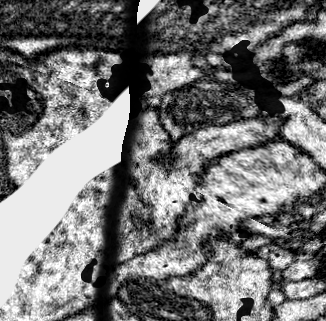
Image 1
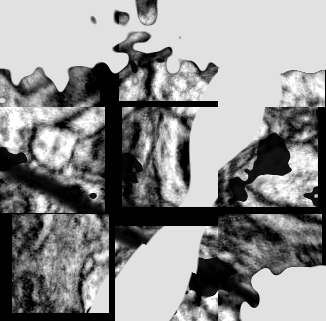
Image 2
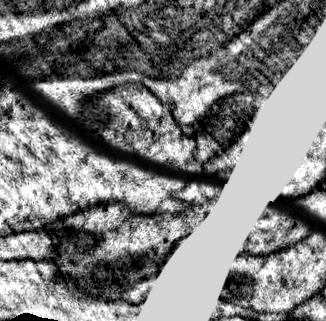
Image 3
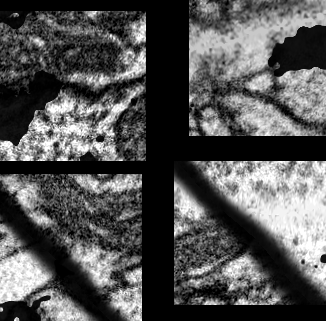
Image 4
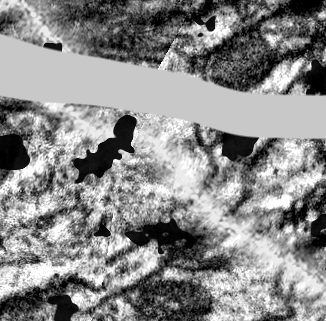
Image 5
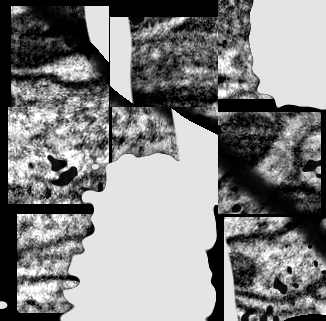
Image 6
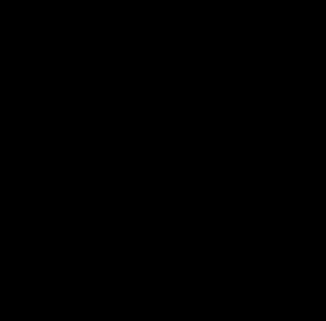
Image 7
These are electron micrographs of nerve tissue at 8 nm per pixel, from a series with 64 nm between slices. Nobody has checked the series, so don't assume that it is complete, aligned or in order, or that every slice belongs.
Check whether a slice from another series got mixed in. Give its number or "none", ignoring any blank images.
2

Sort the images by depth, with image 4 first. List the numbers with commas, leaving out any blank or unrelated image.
4, 1, 5, 6, 3

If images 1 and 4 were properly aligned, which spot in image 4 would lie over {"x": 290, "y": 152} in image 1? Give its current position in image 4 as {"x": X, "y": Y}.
{"x": 46, "y": 287}

